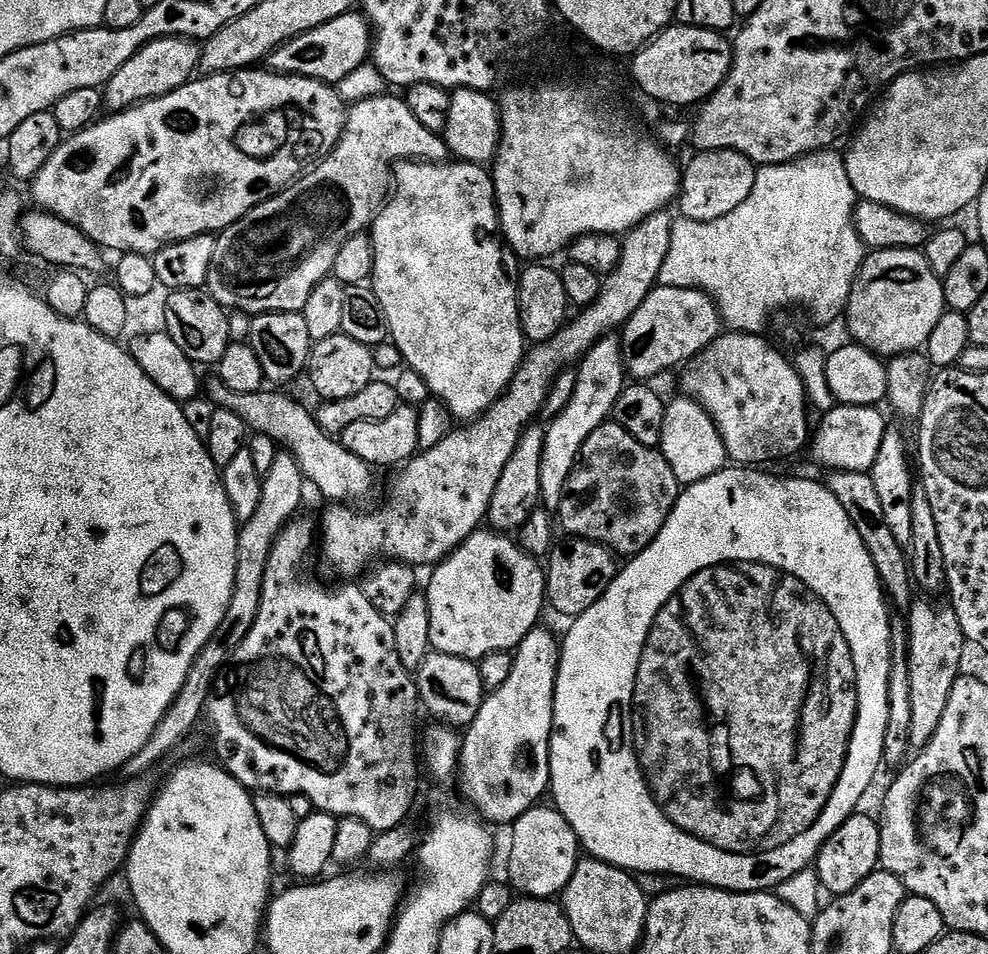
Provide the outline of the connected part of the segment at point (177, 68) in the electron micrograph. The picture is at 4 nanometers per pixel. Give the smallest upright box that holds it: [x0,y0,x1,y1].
[102,36,201,113]

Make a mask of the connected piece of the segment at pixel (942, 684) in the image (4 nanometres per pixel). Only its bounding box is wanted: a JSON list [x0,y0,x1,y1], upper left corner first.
[907,600,966,750]

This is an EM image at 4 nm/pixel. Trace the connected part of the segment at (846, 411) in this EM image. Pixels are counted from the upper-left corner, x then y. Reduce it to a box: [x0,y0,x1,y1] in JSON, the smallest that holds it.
[810,403,886,473]

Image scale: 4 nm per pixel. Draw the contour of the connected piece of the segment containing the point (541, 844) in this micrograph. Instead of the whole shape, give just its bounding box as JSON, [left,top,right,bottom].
[506,804,580,899]

